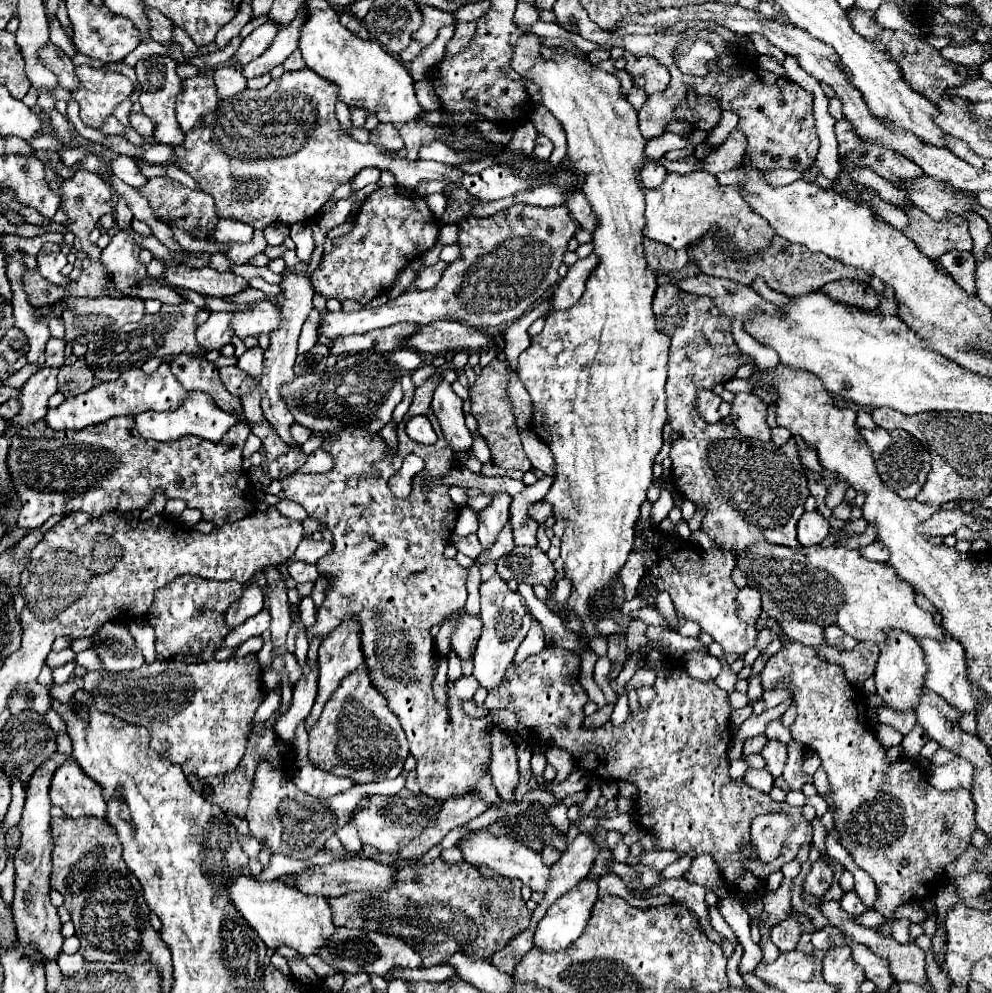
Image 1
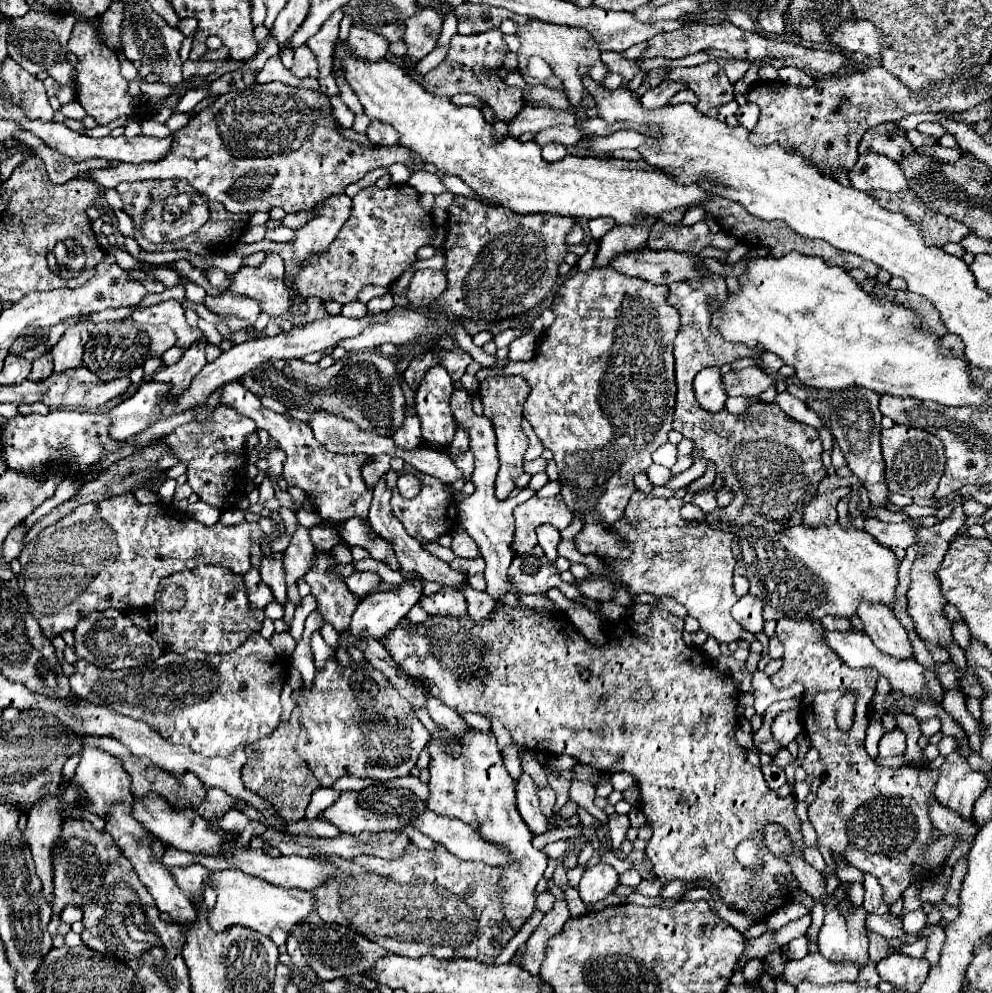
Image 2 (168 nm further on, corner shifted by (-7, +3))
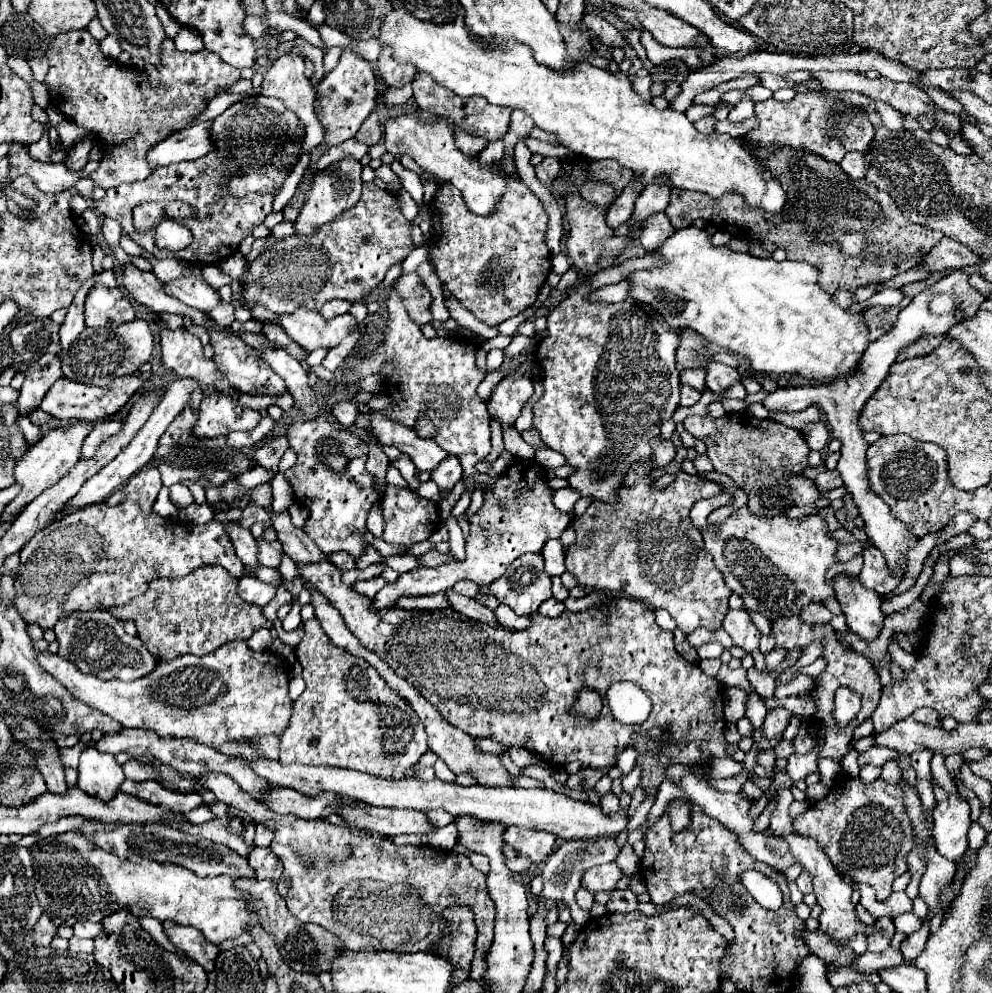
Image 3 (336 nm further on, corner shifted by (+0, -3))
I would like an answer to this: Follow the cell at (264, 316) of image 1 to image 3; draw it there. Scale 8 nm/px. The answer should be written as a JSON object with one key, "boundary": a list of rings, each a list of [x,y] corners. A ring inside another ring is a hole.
{"boundary":[[[195,265],[187,277],[179,277],[169,283],[163,283],[163,287],[165,293],[169,293],[169,297],[175,297],[181,303],[199,309],[203,313],[209,313],[221,301],[219,293],[205,283],[199,265]]]}

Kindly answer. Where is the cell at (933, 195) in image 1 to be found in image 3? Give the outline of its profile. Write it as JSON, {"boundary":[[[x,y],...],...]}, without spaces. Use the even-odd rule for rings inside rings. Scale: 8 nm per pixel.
{"boundary":[[[847,153],[839,167],[853,179],[865,179],[865,163],[863,163],[863,153]]]}

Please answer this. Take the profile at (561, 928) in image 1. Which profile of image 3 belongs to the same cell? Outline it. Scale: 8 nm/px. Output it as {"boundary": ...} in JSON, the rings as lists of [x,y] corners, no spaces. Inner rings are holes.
{"boundary":[[[605,863],[605,865],[597,865],[593,869],[589,869],[583,875],[583,883],[585,889],[591,893],[599,893],[599,891],[613,891],[617,881],[621,879],[623,871],[617,863]]]}

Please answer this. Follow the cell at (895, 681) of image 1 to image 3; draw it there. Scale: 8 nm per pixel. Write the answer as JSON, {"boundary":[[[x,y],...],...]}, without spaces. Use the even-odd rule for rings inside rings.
{"boundary":[[[849,573],[835,575],[833,589],[849,629],[861,639],[875,639],[883,627],[883,613],[879,609],[881,597],[875,591],[863,587],[859,579]]]}

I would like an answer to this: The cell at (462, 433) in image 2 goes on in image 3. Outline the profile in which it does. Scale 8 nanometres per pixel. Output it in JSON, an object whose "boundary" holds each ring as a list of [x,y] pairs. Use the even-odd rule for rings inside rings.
{"boundary":[[[449,455],[449,457],[431,473],[431,479],[437,483],[439,491],[443,493],[443,491],[451,491],[451,489],[455,487],[455,483],[461,479],[461,473],[463,473],[461,463],[459,463],[453,455]]]}

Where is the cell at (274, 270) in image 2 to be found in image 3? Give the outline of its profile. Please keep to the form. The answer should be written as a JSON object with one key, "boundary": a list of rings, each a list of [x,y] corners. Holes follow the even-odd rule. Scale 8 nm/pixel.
{"boundary":[[[304,307],[299,308],[299,311],[293,313],[293,315],[281,315],[281,317],[277,317],[275,313],[269,313],[267,309],[251,309],[251,313],[253,313],[253,317],[257,317],[257,319],[273,321],[273,323],[281,325],[281,327],[285,329],[285,333],[287,333],[299,347],[303,347],[305,351],[313,351],[313,349],[317,349],[317,347],[329,347],[329,349],[331,349],[331,347],[339,345],[341,339],[345,339],[349,333],[355,333],[355,331],[361,333],[361,331],[365,329],[365,325],[357,323],[349,313],[339,315],[339,317],[331,319],[331,321],[325,321],[317,311],[309,311],[309,309],[305,309]]]}

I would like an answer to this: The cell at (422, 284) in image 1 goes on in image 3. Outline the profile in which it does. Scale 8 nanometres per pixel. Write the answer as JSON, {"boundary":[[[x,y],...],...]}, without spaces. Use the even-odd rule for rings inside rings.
{"boundary":[[[405,273],[401,275],[393,289],[399,293],[399,297],[403,299],[403,305],[409,313],[409,317],[417,323],[429,323],[431,321],[431,293],[427,291],[427,287],[423,285],[423,281],[419,279],[417,273]]]}

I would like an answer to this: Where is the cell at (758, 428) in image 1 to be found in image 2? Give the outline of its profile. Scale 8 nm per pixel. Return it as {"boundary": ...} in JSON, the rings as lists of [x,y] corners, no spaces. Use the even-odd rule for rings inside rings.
{"boundary":[[[760,367],[730,371],[728,375],[724,375],[722,381],[724,381],[728,395],[750,395],[750,397],[758,397],[774,383],[772,375],[768,375]]]}

